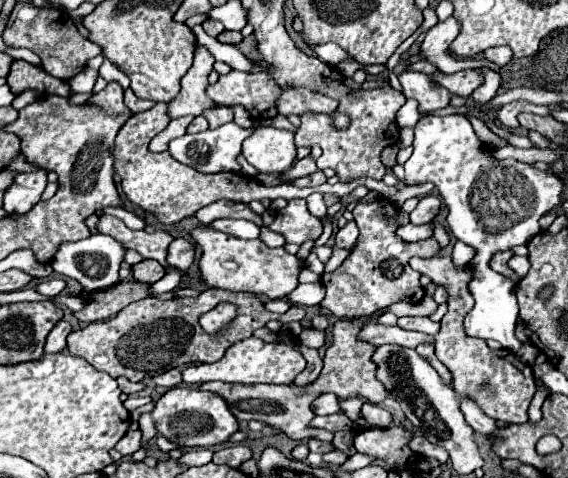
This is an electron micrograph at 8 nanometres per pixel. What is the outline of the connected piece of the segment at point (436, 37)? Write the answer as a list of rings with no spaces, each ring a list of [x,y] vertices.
[[[450,16],[444,22],[438,22],[436,26],[432,26],[426,36],[424,42],[420,46],[420,56],[424,60],[430,60],[438,66],[440,72],[444,74],[456,74],[458,70],[466,70],[466,68],[488,68],[492,72],[500,72],[502,68],[494,62],[488,62],[486,58],[468,58],[468,60],[460,60],[448,54],[448,46],[450,42],[460,34],[460,22]]]

